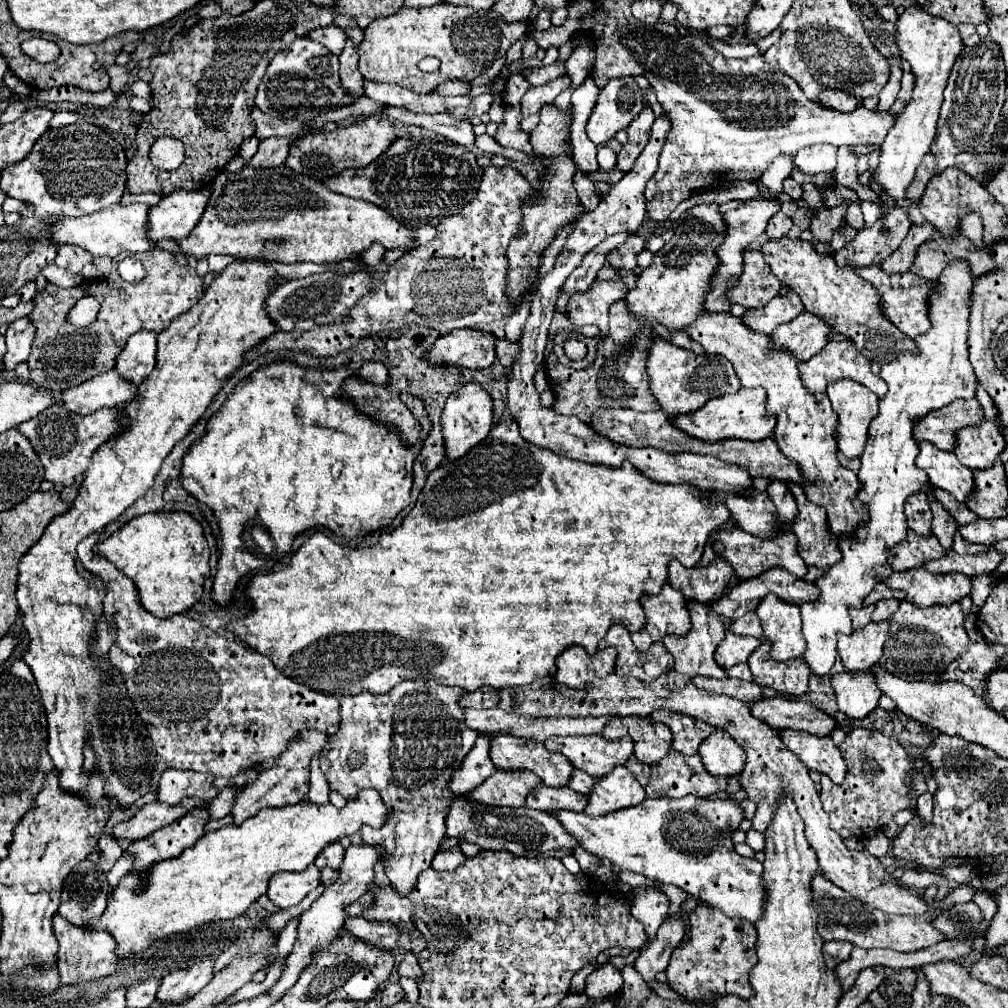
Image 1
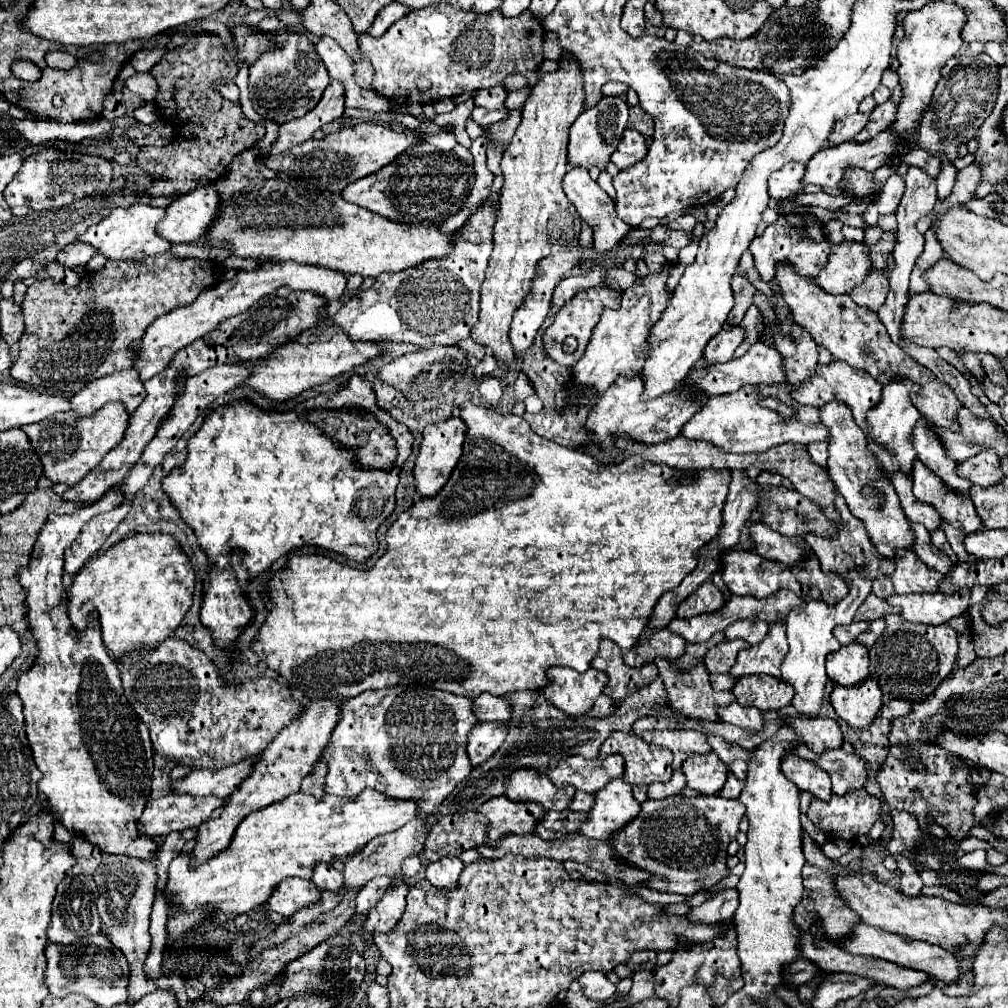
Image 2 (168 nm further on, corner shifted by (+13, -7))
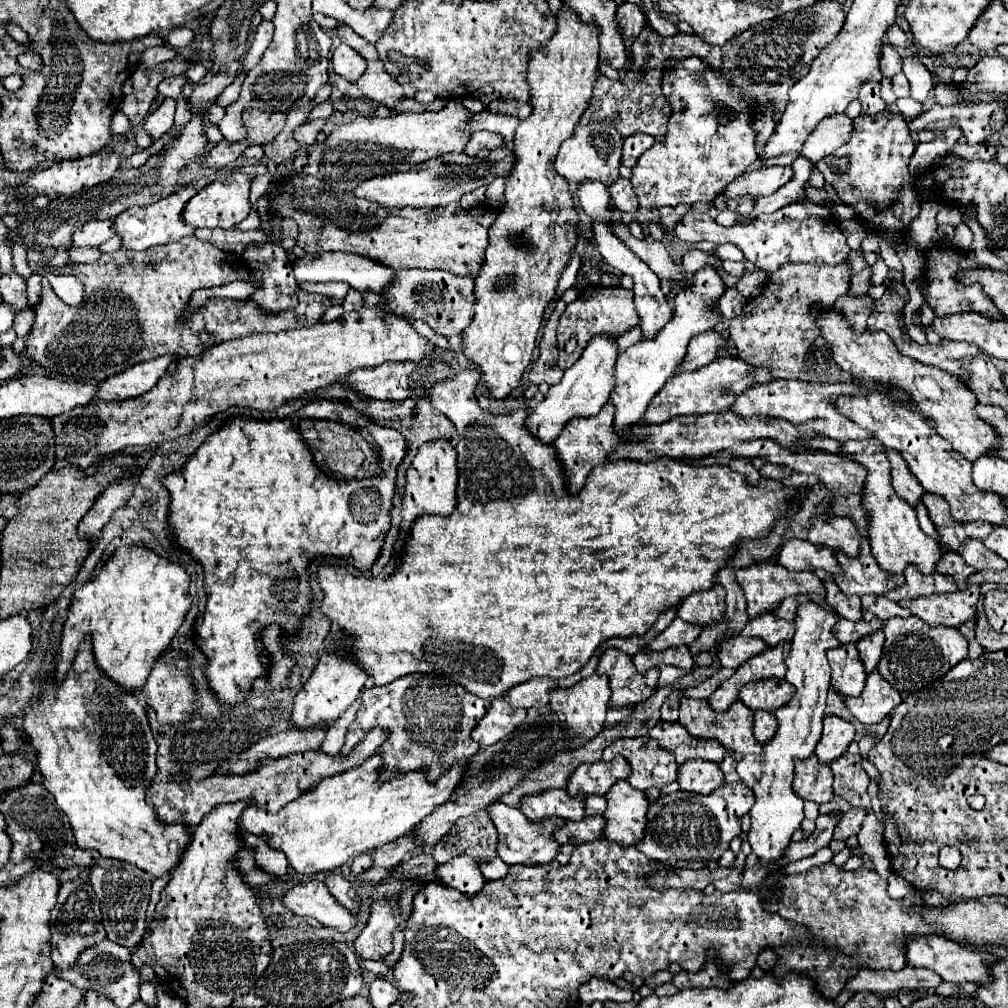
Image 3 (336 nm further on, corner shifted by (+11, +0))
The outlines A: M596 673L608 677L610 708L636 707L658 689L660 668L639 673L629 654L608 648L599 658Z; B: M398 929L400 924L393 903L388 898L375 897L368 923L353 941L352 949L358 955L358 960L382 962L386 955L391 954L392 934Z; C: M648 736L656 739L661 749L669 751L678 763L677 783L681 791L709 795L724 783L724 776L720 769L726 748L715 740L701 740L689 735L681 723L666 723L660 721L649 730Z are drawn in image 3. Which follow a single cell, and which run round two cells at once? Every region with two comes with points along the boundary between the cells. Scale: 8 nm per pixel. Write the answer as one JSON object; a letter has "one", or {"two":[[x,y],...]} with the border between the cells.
{"A":"one","B":"one","C":{"two":[[719,764],[702,758],[694,758],[678,765]]}}

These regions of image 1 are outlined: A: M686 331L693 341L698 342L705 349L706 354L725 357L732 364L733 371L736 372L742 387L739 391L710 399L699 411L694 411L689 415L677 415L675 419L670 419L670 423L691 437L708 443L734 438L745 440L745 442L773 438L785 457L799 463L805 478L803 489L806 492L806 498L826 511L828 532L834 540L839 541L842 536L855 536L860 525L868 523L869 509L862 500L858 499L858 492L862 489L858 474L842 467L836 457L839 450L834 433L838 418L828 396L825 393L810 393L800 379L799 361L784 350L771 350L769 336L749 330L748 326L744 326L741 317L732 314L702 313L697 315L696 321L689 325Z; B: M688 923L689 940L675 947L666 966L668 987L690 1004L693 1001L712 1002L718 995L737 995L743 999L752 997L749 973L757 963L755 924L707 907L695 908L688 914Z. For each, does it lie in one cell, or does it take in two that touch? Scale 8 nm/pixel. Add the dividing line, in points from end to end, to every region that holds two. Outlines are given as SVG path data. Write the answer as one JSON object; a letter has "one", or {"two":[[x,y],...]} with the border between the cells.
{"A":{"two":[[742,387],[760,386],[765,391],[766,408],[776,419],[772,433],[773,437]]},"B":"one"}

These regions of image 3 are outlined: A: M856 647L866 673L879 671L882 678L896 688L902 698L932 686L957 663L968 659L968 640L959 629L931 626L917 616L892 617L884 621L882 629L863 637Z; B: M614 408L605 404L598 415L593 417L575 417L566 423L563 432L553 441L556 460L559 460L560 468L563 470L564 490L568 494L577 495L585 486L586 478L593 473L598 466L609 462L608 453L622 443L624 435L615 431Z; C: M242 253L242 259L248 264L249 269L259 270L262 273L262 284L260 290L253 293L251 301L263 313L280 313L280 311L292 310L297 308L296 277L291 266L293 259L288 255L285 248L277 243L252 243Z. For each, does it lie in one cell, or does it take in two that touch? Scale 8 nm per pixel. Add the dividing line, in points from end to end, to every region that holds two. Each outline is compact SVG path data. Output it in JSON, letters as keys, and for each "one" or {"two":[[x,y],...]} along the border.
{"A":{"two":[[882,629],[883,646],[876,670]]},"B":"one","C":"one"}

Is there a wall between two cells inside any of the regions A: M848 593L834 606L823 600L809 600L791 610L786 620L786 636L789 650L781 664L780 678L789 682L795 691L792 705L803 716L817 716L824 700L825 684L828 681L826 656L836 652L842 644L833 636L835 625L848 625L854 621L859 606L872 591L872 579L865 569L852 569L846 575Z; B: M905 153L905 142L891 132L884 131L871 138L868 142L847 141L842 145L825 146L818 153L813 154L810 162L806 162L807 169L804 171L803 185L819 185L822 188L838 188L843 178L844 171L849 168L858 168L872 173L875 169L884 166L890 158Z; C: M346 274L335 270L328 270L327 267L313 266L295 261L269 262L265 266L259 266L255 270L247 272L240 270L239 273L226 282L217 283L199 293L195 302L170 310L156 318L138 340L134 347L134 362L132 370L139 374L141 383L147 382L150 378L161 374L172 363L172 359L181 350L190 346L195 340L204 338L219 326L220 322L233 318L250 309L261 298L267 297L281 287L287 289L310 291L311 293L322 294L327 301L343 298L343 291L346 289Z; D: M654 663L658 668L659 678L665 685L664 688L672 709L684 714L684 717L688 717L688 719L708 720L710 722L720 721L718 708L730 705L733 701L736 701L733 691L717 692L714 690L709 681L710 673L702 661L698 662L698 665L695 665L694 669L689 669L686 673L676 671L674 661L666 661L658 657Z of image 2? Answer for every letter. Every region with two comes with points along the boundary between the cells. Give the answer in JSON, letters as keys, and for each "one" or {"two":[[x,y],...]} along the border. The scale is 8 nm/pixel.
{"A":"one","B":"one","C":"one","D":"one"}

